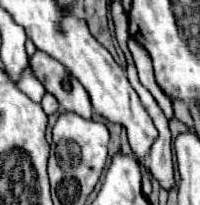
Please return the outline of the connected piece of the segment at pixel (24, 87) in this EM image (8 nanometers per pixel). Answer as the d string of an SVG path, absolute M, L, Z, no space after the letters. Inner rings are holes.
M30 66L24 68L24 72L22 72L20 80L18 80L18 88L20 88L26 96L30 96L34 102L38 102L38 104L40 104L42 96L46 94L44 84L42 84L34 74L32 74L32 68L30 68Z

